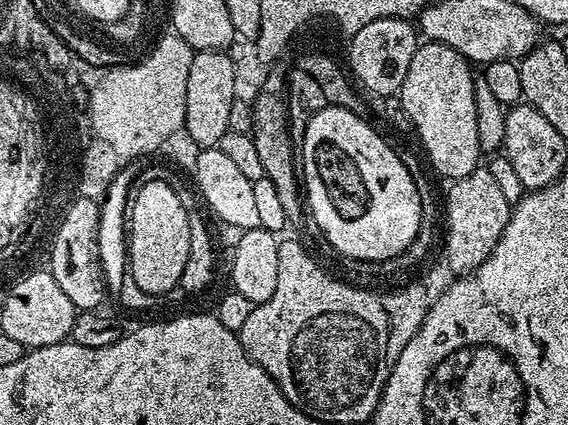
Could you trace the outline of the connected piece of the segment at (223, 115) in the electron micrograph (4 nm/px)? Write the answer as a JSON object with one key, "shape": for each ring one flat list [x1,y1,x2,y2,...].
{"shape":[[196,51,191,54,186,75,184,127,198,147,219,146,222,135,230,132,230,107,238,99,236,65,224,51]]}

